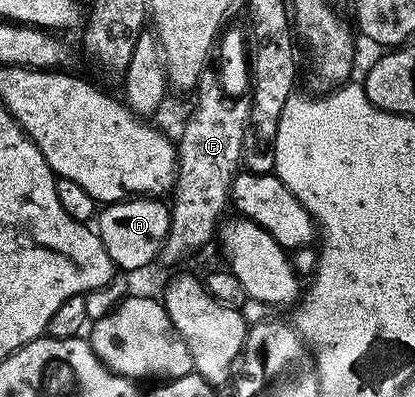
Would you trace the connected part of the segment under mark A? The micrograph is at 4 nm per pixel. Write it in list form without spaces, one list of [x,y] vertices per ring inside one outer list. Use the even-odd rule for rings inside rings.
[[[134,196],[110,202],[102,210],[105,211],[96,215],[95,229],[118,271],[141,270],[158,257],[169,230],[170,207],[164,201],[153,196]]]

